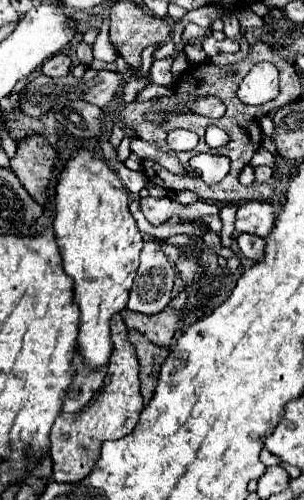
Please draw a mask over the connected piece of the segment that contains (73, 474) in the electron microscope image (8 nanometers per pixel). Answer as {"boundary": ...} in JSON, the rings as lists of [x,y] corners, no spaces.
{"boundary":[[[118,314],[110,320],[114,352],[108,362],[108,378],[106,386],[100,388],[94,402],[88,404],[82,412],[60,414],[52,426],[52,478],[56,482],[76,482],[82,480],[90,466],[94,466],[94,458],[98,458],[100,442],[122,438],[130,434],[138,422],[138,416],[144,408],[144,400],[140,396],[140,380],[138,380],[138,360],[134,346],[128,342],[128,328]]]}

